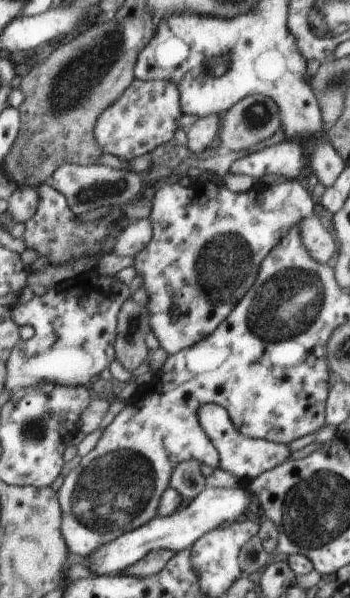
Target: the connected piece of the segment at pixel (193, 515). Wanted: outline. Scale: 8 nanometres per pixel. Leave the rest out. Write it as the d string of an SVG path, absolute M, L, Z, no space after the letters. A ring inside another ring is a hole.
M241 486L230 489L206 487L185 508L169 516L155 516L147 524L99 545L98 549L86 556L84 565L97 576L123 573L126 568L139 562L149 551L169 549L175 554L188 546L193 546L198 538L216 529L219 524L245 518L246 511L251 510L251 504L256 504L254 495Z

